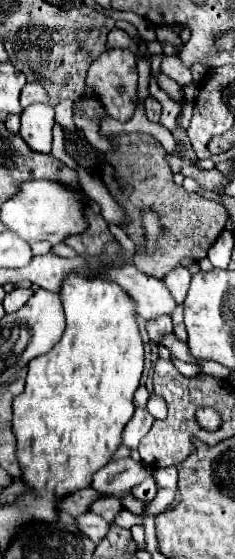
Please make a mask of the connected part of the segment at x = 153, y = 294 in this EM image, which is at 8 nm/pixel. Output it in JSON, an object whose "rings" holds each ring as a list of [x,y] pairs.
{"rings":[[[121,264],[109,268],[107,272],[101,272],[101,276],[111,278],[121,288],[125,288],[129,296],[137,302],[137,314],[147,320],[159,316],[171,316],[173,310],[179,306],[163,280],[155,280],[153,276],[139,272],[133,264]]]}

